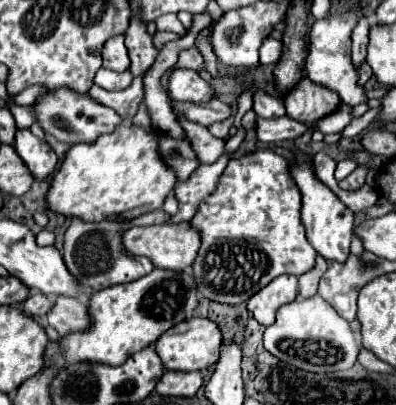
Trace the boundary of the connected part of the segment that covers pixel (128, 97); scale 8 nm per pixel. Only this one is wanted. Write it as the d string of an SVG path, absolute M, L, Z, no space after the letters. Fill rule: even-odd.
M134 78L132 84L120 92L108 92L94 84L88 94L92 100L116 110L124 120L132 120L138 112L138 104L142 102L142 78Z

